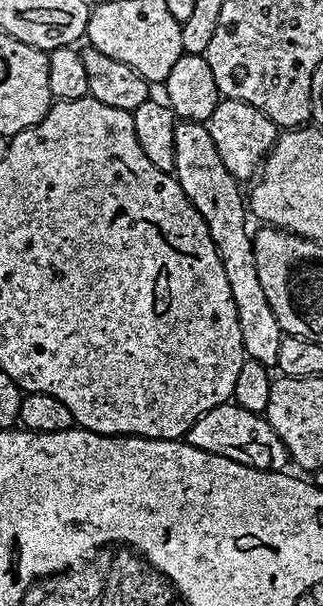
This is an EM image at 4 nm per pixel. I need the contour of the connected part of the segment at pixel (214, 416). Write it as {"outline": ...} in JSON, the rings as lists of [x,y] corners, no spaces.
{"outline":[[[233,400],[223,402],[217,408],[209,408],[209,412],[202,414],[189,428],[185,440],[193,448],[201,448],[201,452],[225,456],[225,460],[237,460],[237,464],[245,464],[249,468],[283,472],[289,466],[285,444],[281,444],[281,436],[273,432],[266,417],[241,408]]]}

